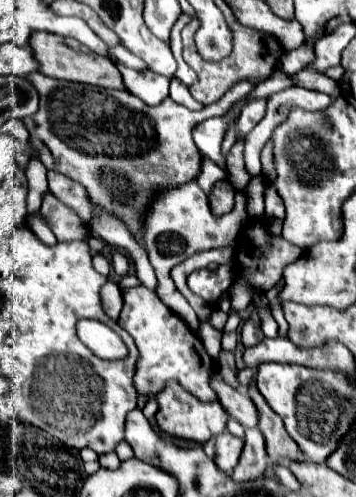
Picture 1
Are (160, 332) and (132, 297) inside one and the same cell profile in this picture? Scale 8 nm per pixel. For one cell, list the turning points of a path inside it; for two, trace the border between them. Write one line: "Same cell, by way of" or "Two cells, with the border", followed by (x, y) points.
Same cell, by way of (147, 315)

